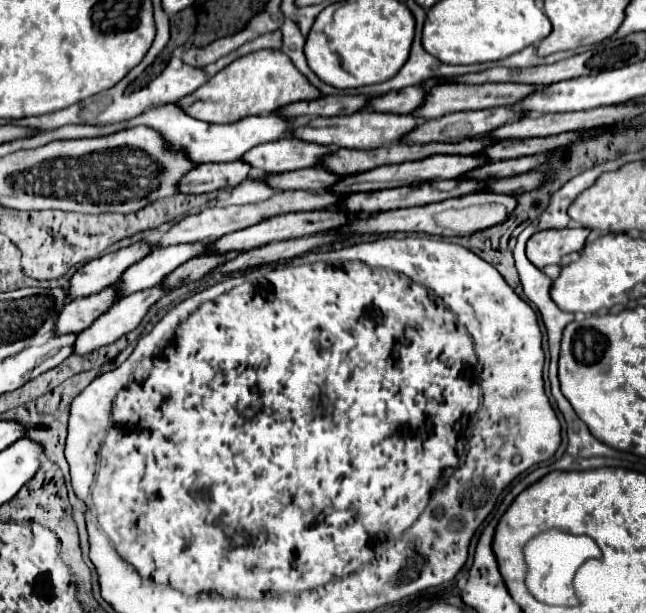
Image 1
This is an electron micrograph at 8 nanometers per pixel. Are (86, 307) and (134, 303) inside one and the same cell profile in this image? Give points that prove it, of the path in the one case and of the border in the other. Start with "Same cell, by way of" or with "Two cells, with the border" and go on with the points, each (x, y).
Two cells, with the border (78, 335), (79, 332), (89, 328), (99, 316), (106, 314), (107, 310), (110, 310), (111, 306), (114, 306), (121, 296)

